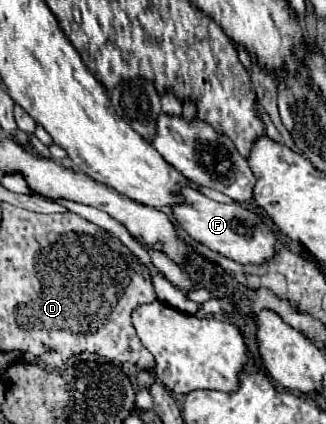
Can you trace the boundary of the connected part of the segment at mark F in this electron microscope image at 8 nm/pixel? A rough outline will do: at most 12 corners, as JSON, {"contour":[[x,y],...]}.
{"contour":[[190,185],[174,205],[194,241],[236,263],[262,265],[278,239],[256,213]]}

